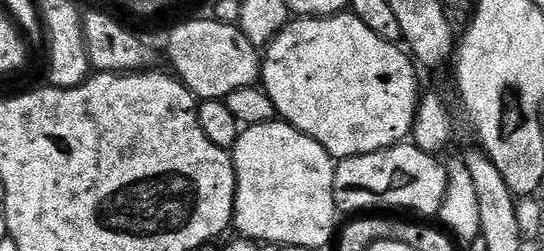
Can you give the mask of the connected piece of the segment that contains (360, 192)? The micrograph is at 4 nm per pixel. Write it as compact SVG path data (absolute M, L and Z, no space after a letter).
M400 143L369 155L342 158L336 164L333 179L333 199L338 212L359 215L364 211L412 209L420 213L415 214L420 218L434 218L445 199L447 166L442 160L439 162L437 158L430 157L435 155L426 148L418 149L411 144Z

